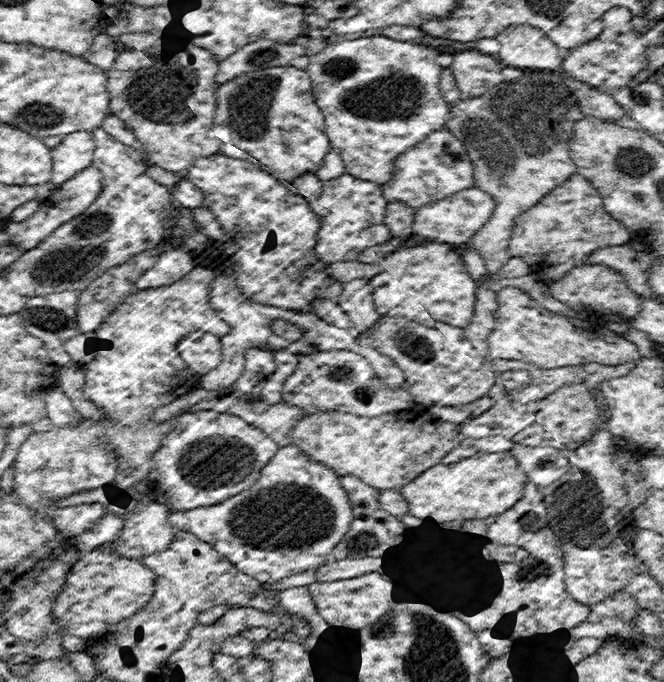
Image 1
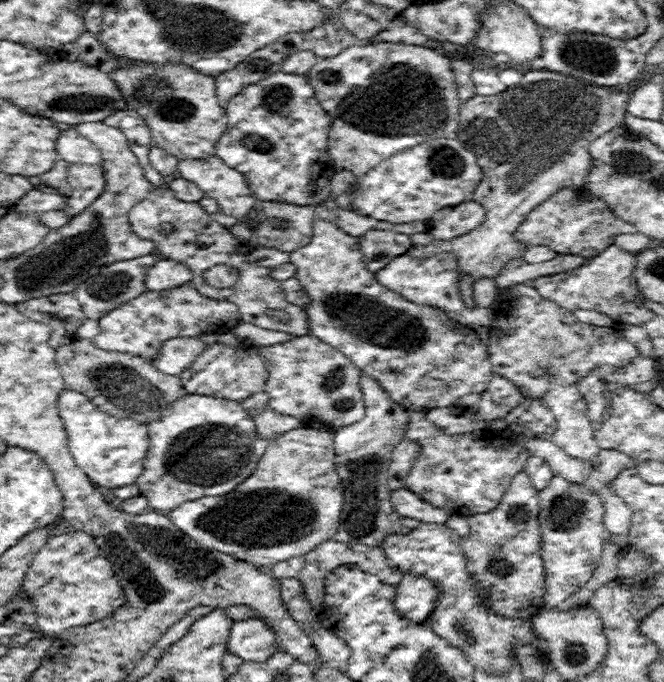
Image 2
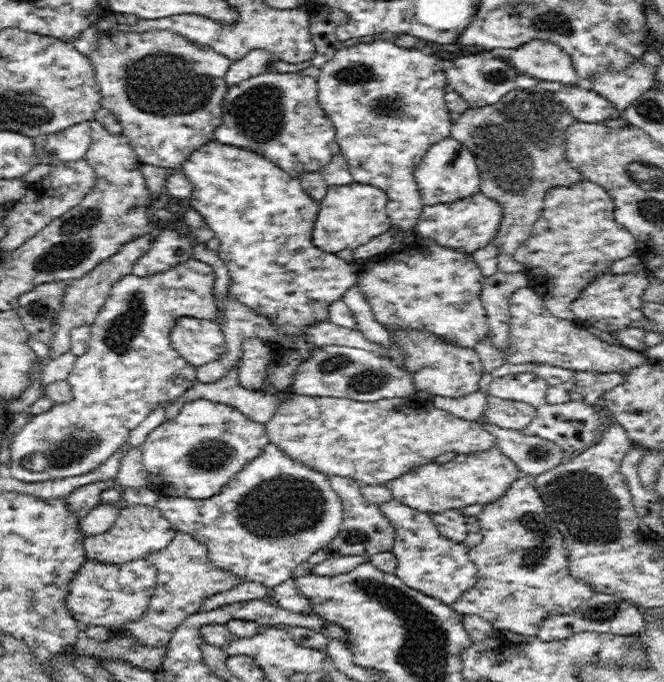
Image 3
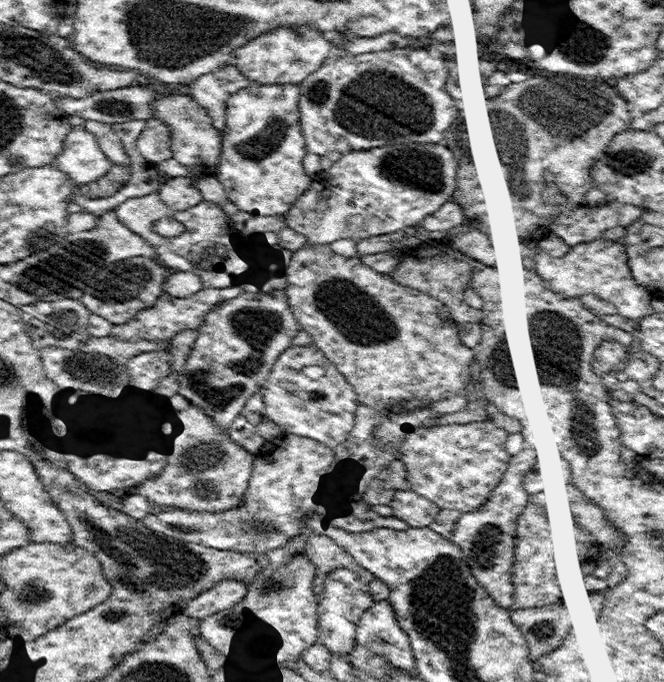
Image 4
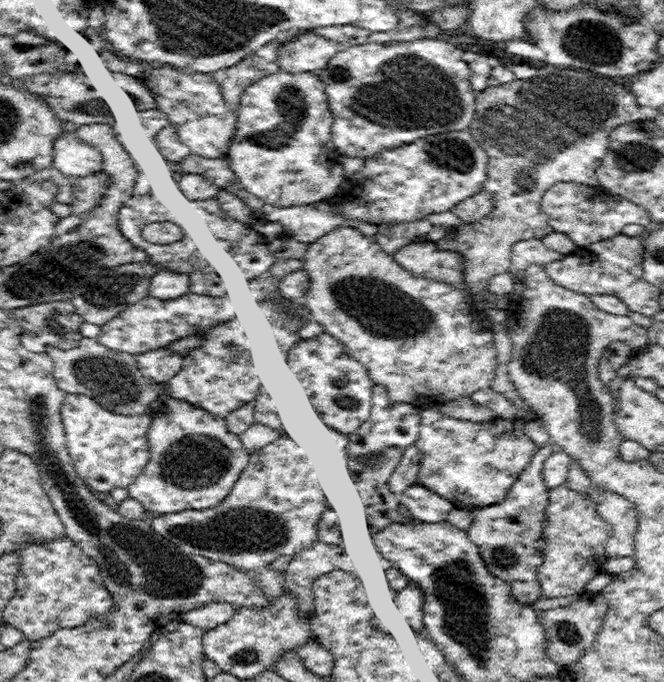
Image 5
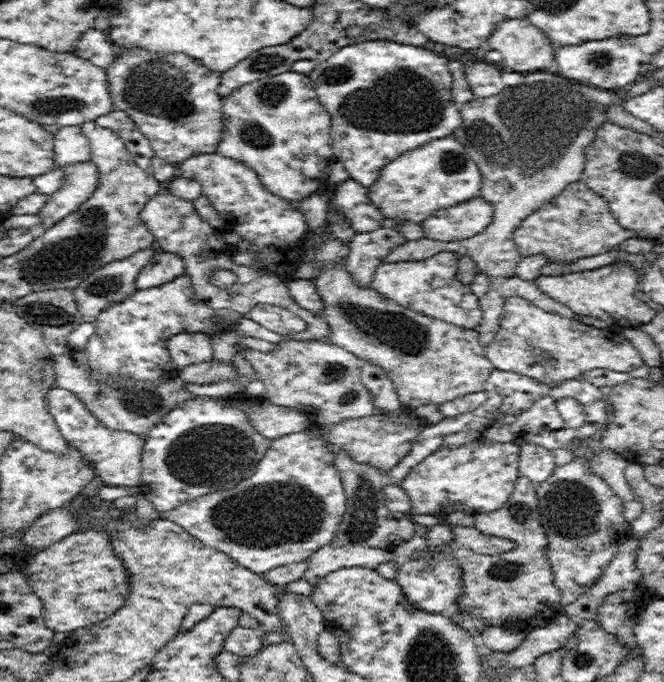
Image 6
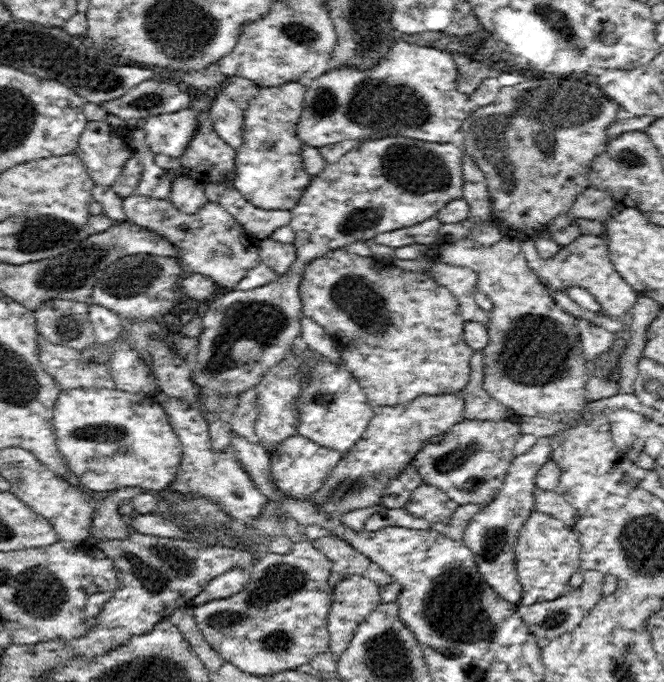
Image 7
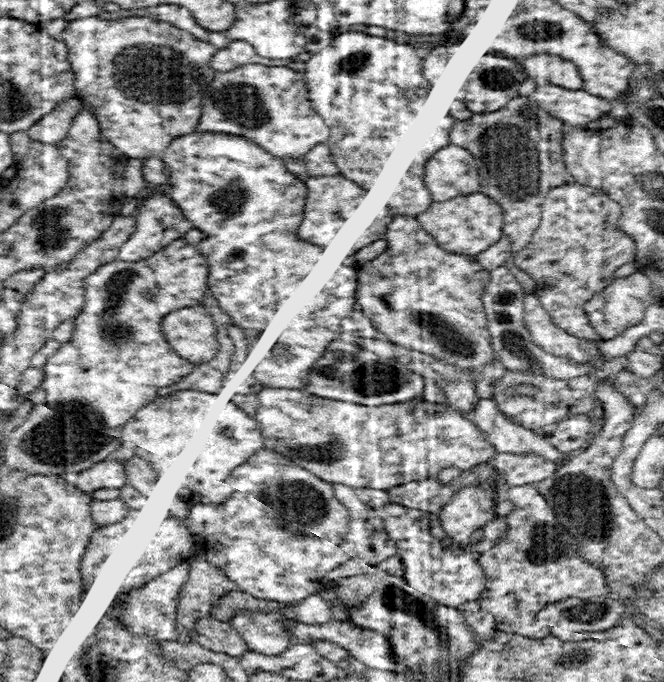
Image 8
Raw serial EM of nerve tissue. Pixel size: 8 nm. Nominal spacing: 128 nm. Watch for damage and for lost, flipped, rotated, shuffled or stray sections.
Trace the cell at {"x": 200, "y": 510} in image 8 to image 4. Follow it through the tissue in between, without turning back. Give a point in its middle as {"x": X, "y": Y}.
{"x": 287, "y": 477}

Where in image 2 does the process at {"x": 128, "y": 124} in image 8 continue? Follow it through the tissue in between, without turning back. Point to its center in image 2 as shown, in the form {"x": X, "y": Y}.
{"x": 180, "y": 108}

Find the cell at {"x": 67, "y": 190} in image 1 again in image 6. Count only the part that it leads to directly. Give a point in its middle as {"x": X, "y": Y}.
{"x": 81, "y": 180}

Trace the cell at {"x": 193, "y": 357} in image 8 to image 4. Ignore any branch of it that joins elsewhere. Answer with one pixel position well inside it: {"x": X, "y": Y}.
{"x": 148, "y": 369}

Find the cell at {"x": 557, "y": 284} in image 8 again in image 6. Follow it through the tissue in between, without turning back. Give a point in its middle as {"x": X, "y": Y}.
{"x": 576, "y": 224}

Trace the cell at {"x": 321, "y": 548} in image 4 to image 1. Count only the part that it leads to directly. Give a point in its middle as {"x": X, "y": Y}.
{"x": 336, "y": 571}

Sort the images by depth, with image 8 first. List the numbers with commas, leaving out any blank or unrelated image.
8, 3, 1, 6, 2, 5, 4, 7

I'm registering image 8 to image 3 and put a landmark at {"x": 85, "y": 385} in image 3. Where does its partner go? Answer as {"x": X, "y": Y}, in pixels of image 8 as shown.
{"x": 65, "y": 374}

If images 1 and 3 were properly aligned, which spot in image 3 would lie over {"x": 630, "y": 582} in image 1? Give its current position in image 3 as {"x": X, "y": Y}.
{"x": 624, "y": 575}

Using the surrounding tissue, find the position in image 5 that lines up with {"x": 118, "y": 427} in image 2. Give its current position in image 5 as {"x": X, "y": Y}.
{"x": 113, "y": 430}

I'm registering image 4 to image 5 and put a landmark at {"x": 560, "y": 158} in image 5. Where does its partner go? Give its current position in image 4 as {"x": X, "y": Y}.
{"x": 555, "y": 163}

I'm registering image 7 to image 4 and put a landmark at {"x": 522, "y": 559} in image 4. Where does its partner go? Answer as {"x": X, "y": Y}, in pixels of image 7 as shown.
{"x": 532, "y": 556}

